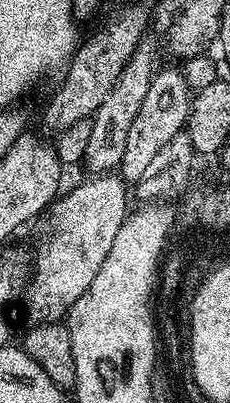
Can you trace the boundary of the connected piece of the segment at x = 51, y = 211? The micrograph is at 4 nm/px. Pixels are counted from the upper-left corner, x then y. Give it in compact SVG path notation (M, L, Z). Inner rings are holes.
M116 173L88 180L90 182L75 187L70 194L62 193L47 211L45 239L37 246L33 279L30 282L28 279L23 294L25 314L30 323L61 322L68 315L75 300L91 288L91 280L95 280L99 268L103 268L103 260L107 260L107 252L111 252L111 243L125 223L130 209L129 198L125 195L126 183Z

